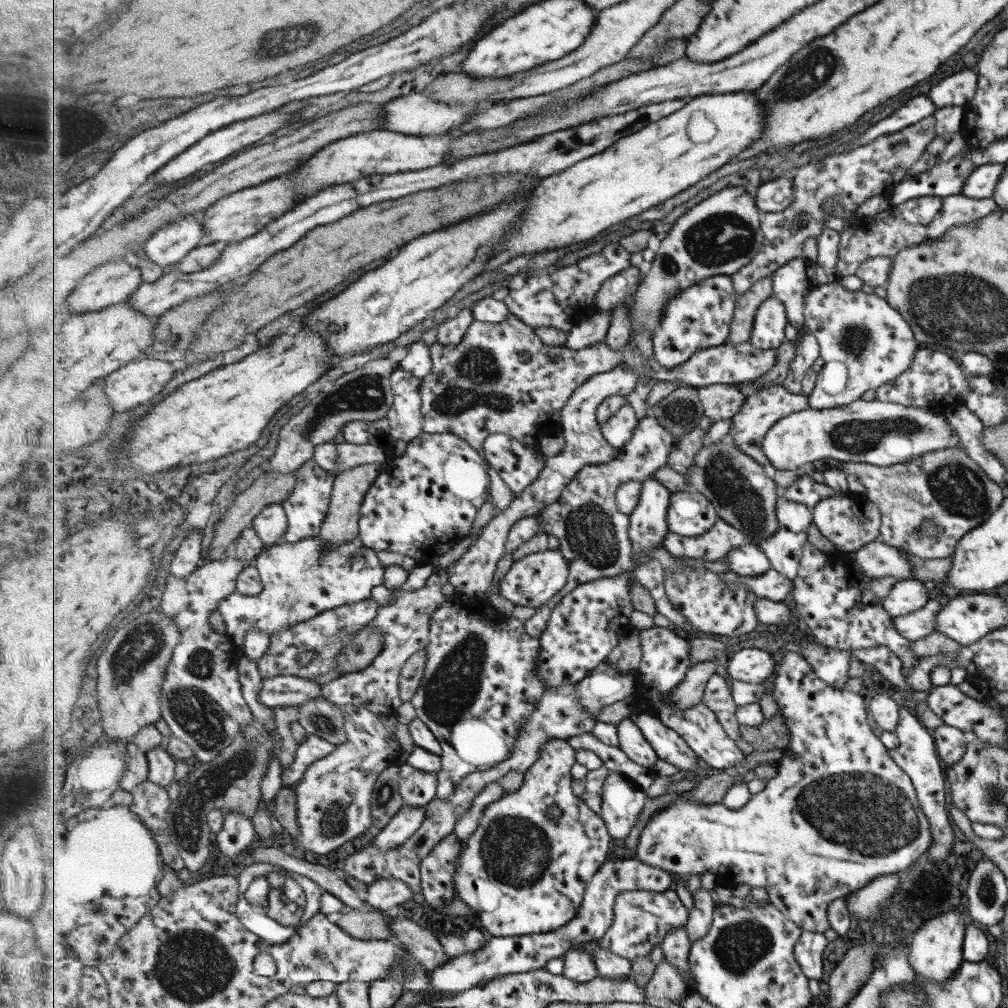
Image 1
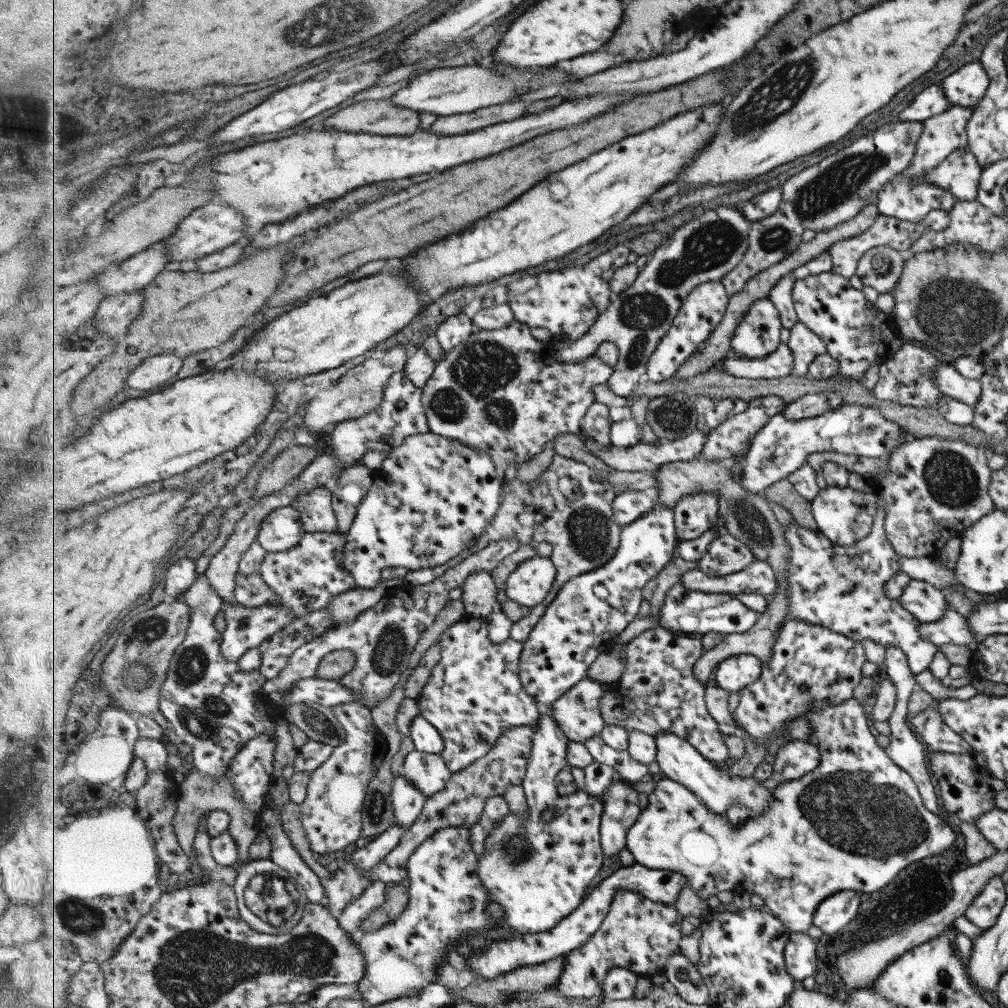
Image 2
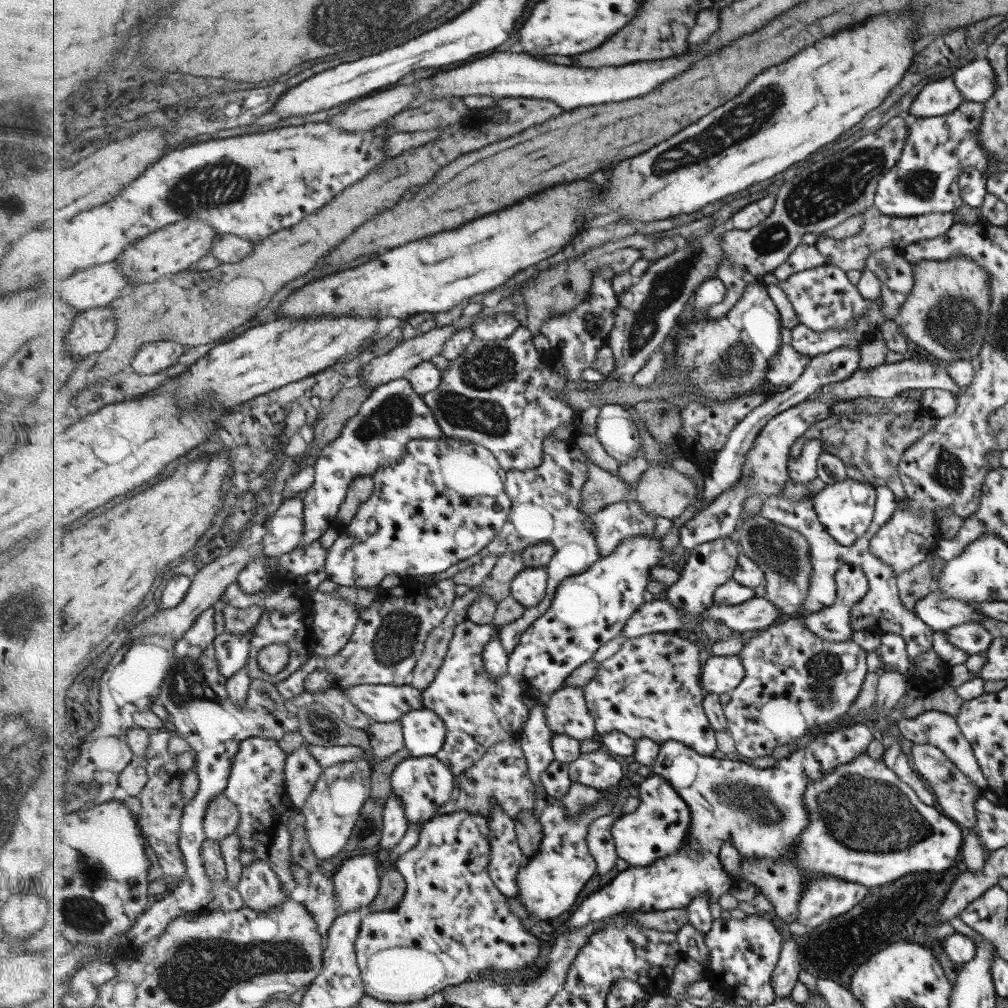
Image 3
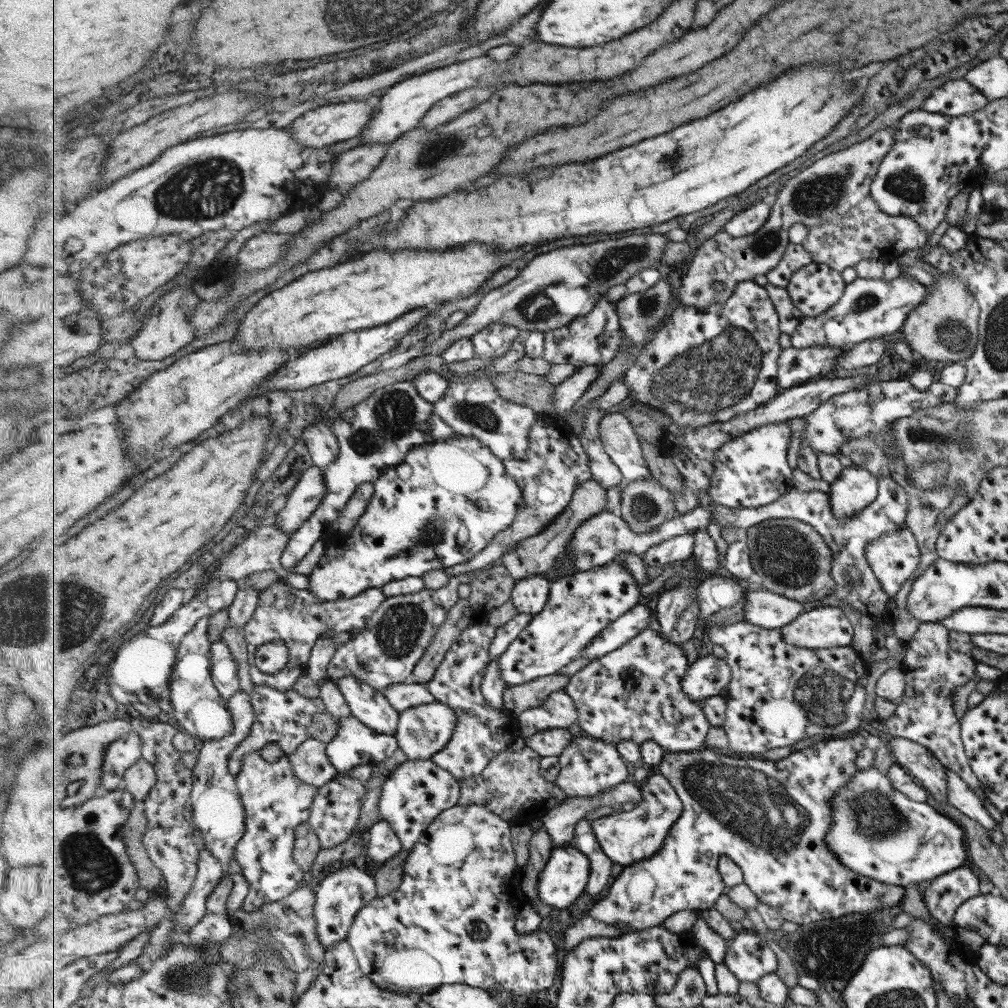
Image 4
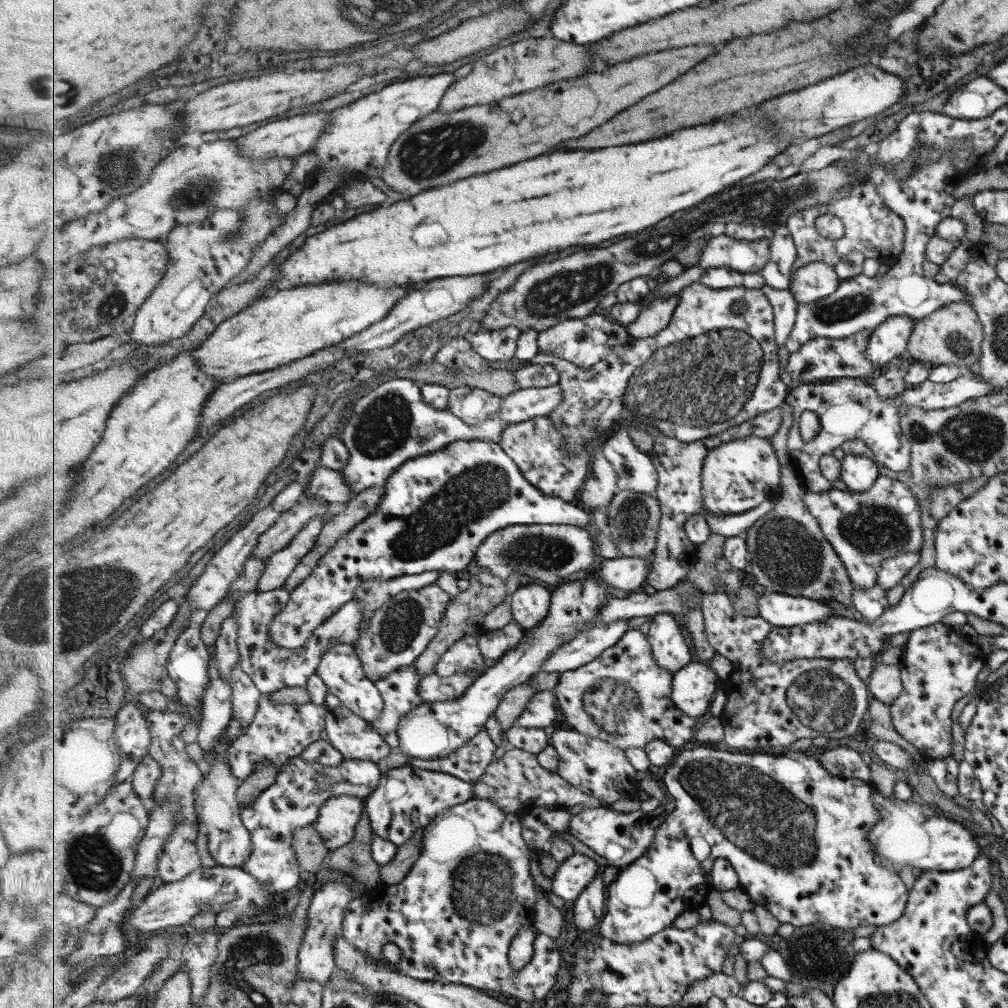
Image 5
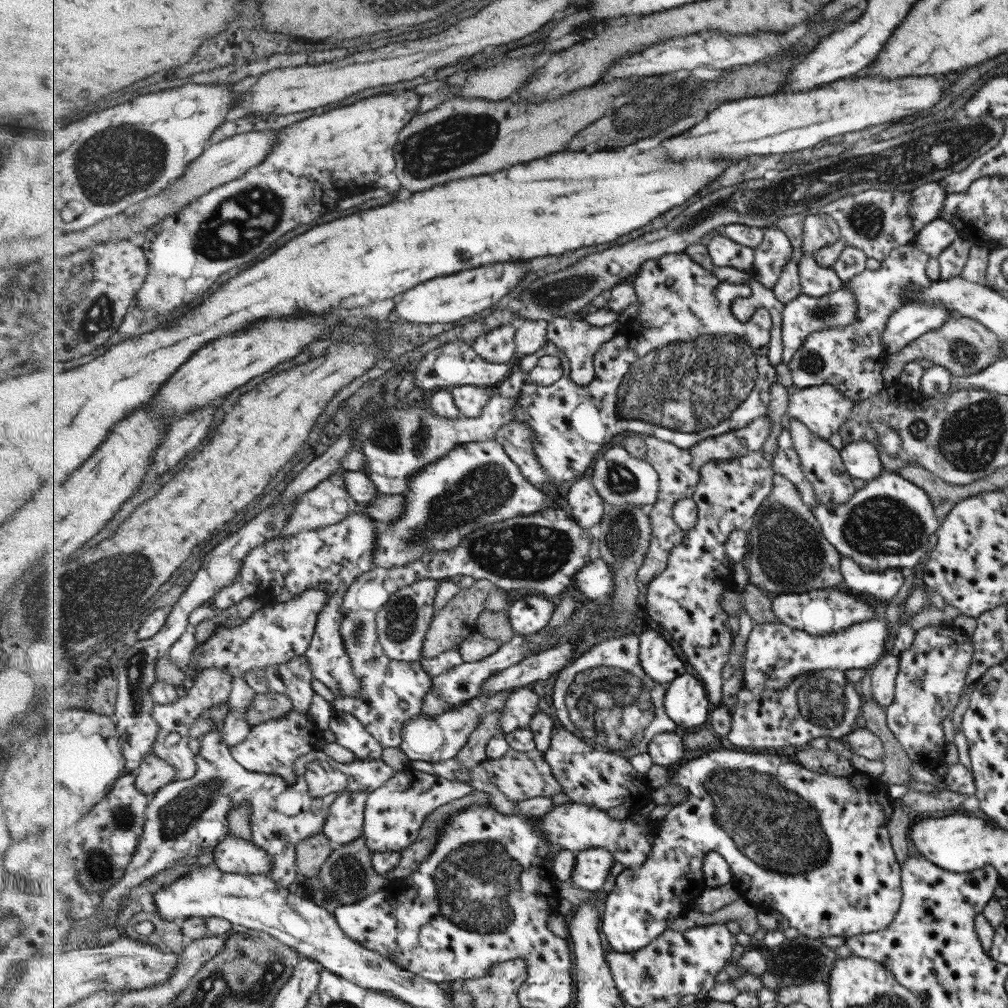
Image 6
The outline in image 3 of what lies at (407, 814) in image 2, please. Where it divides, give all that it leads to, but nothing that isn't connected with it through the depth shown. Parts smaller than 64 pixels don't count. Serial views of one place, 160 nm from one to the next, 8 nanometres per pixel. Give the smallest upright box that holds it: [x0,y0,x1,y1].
[380,793,410,855]

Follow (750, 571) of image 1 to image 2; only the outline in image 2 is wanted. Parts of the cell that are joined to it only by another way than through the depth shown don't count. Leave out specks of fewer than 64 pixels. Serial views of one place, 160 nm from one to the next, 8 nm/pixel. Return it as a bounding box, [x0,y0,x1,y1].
[698,531,758,577]

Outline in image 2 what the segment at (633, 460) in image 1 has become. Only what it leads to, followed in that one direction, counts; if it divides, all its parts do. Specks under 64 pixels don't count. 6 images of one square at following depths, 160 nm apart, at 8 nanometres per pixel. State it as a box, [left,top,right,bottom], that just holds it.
[406,453,623,641]

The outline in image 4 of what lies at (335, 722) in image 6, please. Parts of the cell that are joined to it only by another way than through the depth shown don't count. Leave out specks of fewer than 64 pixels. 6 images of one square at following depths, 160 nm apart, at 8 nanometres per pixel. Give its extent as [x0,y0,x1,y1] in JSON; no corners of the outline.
[327,715,399,773]

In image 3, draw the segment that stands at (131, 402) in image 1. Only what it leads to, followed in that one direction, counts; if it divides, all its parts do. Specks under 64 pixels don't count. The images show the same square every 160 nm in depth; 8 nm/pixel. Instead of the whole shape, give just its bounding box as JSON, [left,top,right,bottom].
[131,340,187,375]

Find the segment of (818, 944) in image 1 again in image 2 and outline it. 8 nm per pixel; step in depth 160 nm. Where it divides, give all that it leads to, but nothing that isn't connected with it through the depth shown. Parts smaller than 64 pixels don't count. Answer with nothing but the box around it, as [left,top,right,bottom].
[786,932,815,982]

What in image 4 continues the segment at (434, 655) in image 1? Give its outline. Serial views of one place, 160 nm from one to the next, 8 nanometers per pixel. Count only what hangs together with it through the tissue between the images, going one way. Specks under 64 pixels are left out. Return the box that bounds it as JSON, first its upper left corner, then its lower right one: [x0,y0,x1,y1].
[427,619,520,780]

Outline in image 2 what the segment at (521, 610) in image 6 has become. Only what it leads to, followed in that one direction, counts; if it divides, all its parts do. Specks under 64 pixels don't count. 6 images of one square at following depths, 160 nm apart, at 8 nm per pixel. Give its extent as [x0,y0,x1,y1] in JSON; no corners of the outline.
[506,557,557,607]

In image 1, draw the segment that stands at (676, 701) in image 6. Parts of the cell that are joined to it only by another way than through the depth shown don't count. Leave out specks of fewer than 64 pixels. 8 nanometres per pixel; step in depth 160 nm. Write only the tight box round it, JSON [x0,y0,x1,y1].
[726,648,780,684]

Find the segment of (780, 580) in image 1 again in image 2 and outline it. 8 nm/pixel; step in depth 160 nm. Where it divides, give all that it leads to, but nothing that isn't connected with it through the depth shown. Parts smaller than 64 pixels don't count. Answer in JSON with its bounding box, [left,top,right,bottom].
[681,561,778,595]

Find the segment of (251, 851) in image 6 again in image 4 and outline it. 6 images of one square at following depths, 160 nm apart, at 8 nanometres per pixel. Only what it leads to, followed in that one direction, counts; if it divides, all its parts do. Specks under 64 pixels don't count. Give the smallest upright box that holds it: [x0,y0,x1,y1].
[191,690,256,864]

